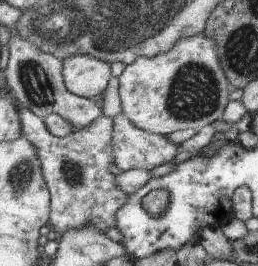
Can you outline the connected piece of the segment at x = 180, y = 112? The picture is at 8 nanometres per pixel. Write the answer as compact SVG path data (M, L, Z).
M205 32L180 39L165 54L139 58L127 65L118 79L121 113L127 116L137 128L159 135L167 135L177 130L187 130L187 128L198 130L211 122L221 120L223 110L229 102L229 93L233 90L218 59L217 47L205 36Z

